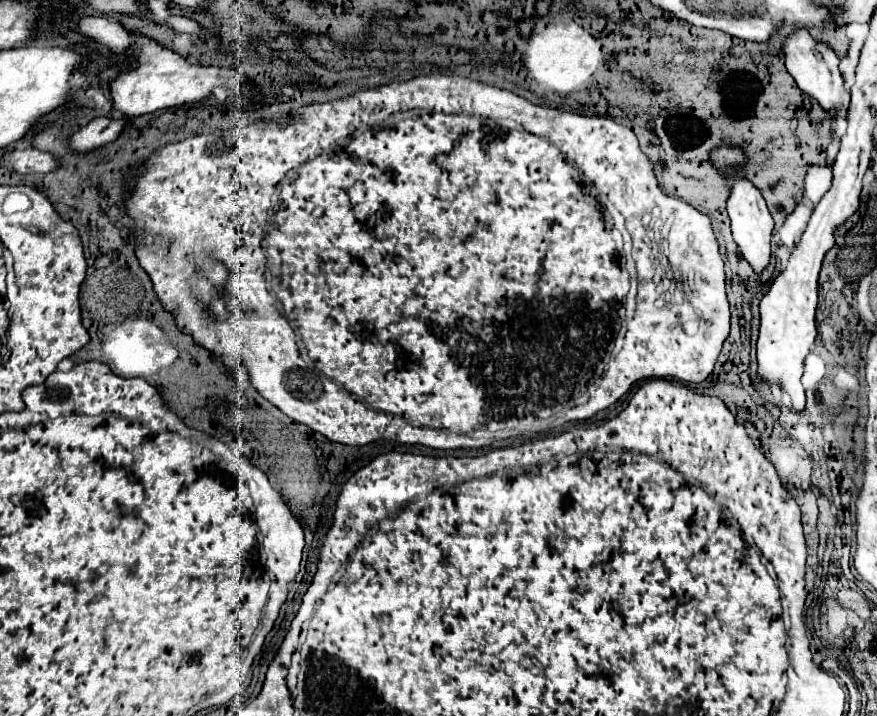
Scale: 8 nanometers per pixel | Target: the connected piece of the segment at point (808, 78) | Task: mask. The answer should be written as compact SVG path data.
M799 30L799 32L791 34L783 42L783 52L785 52L785 66L787 66L789 74L795 78L797 86L805 94L809 94L811 98L815 98L821 104L821 108L833 116L833 120L847 118L851 94L843 86L843 78L841 78L839 68L837 68L839 66L839 58L835 56L835 52L827 44L815 42L809 36L807 30Z

